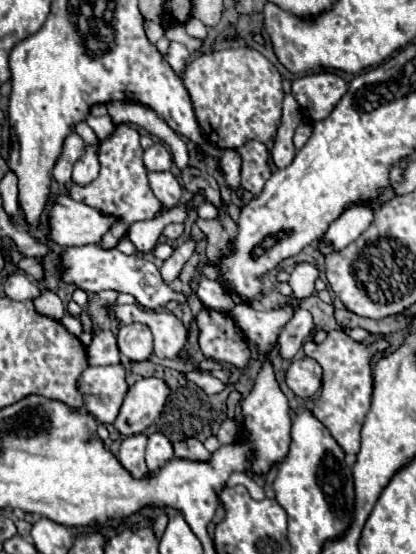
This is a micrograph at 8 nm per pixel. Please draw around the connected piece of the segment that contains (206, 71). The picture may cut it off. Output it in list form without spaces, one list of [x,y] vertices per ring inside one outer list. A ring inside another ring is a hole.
[[[253,48],[205,52],[187,64],[183,84],[193,100],[195,116],[205,140],[219,148],[239,148],[249,140],[271,144],[281,124],[283,78],[279,70]]]

